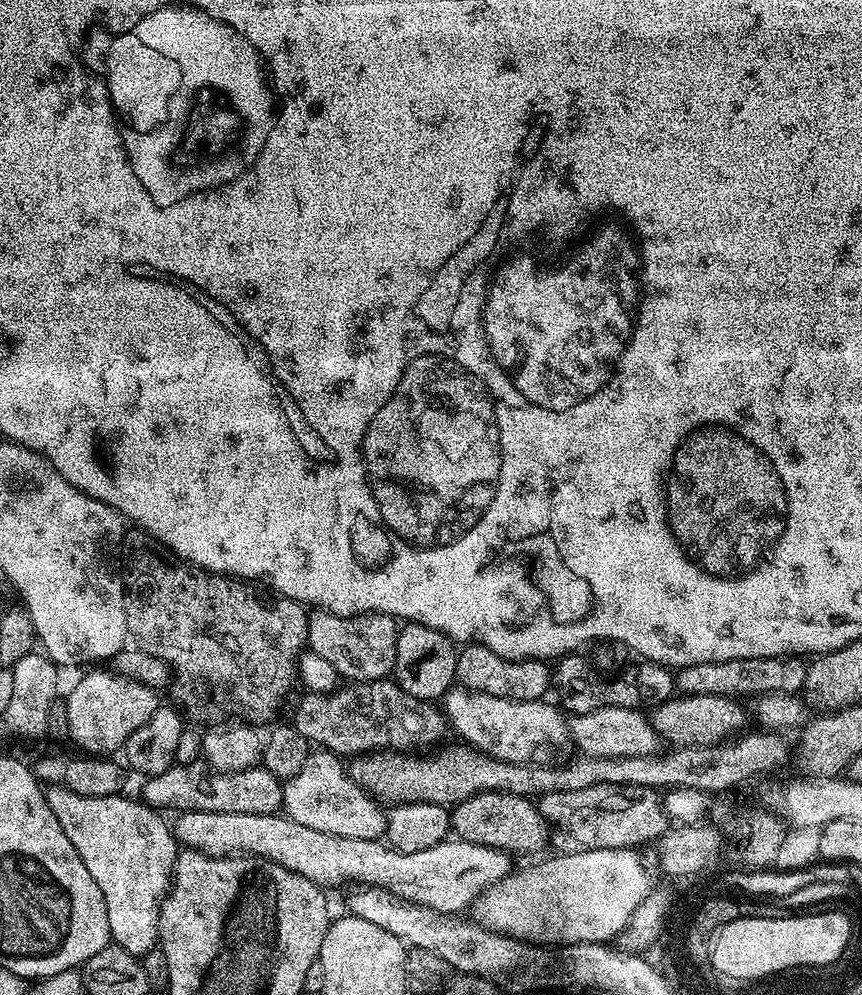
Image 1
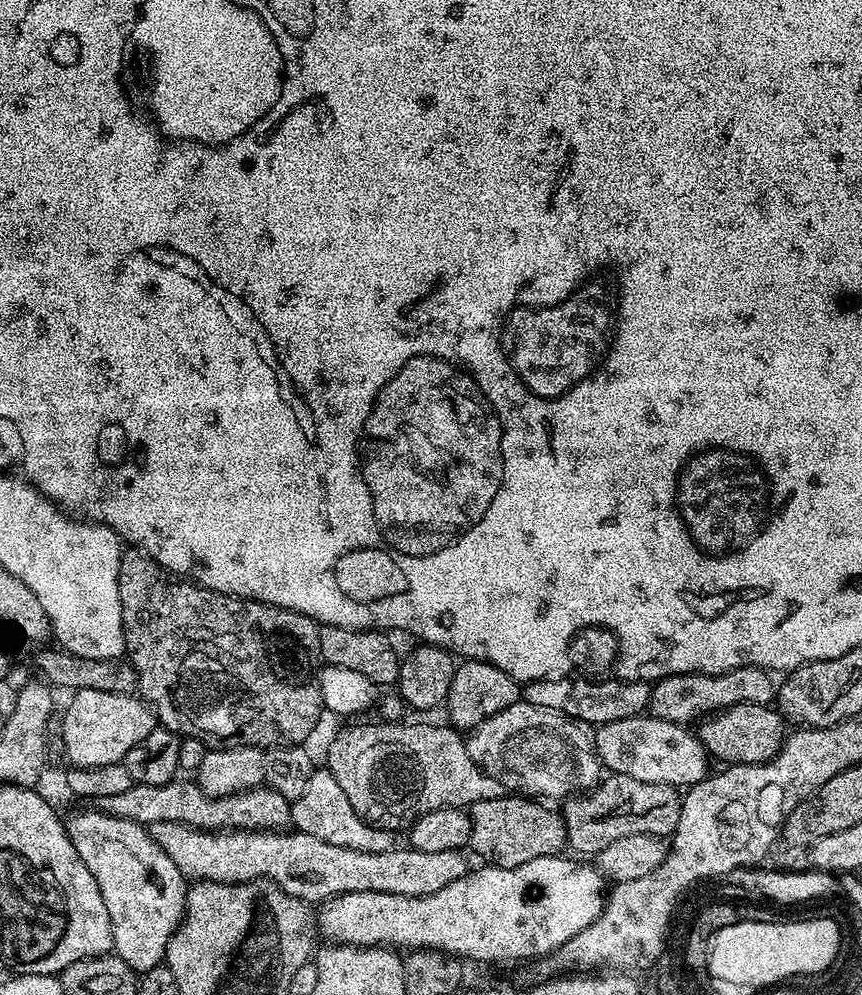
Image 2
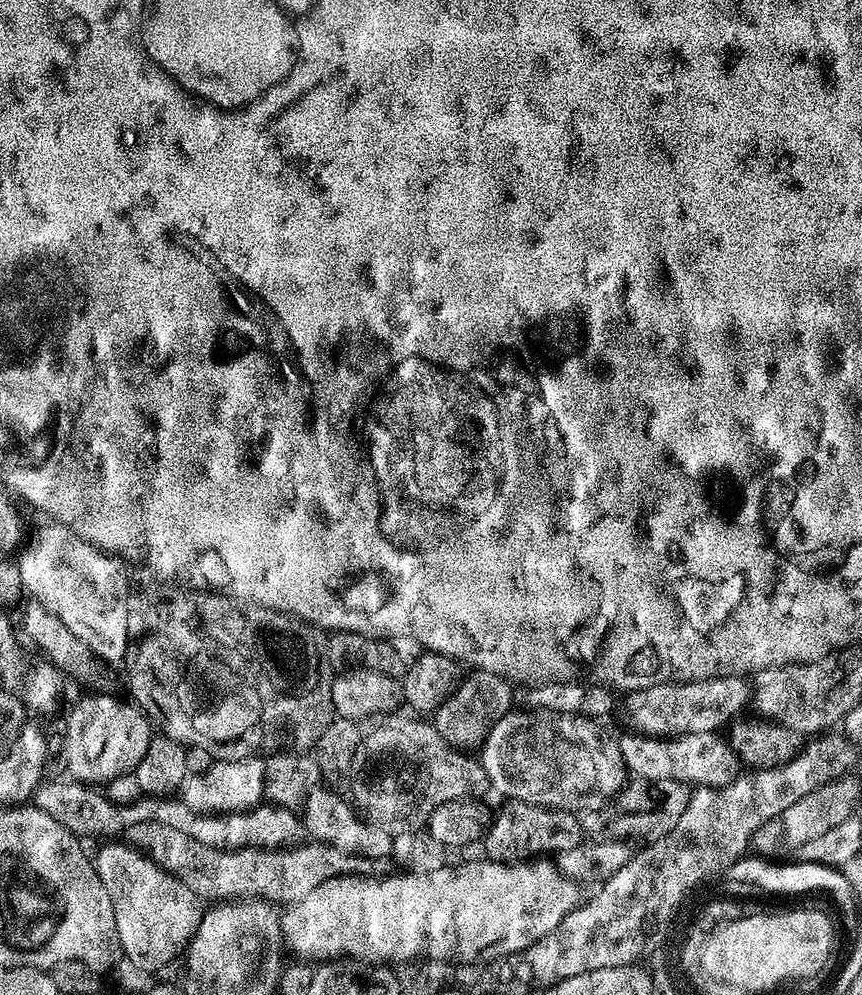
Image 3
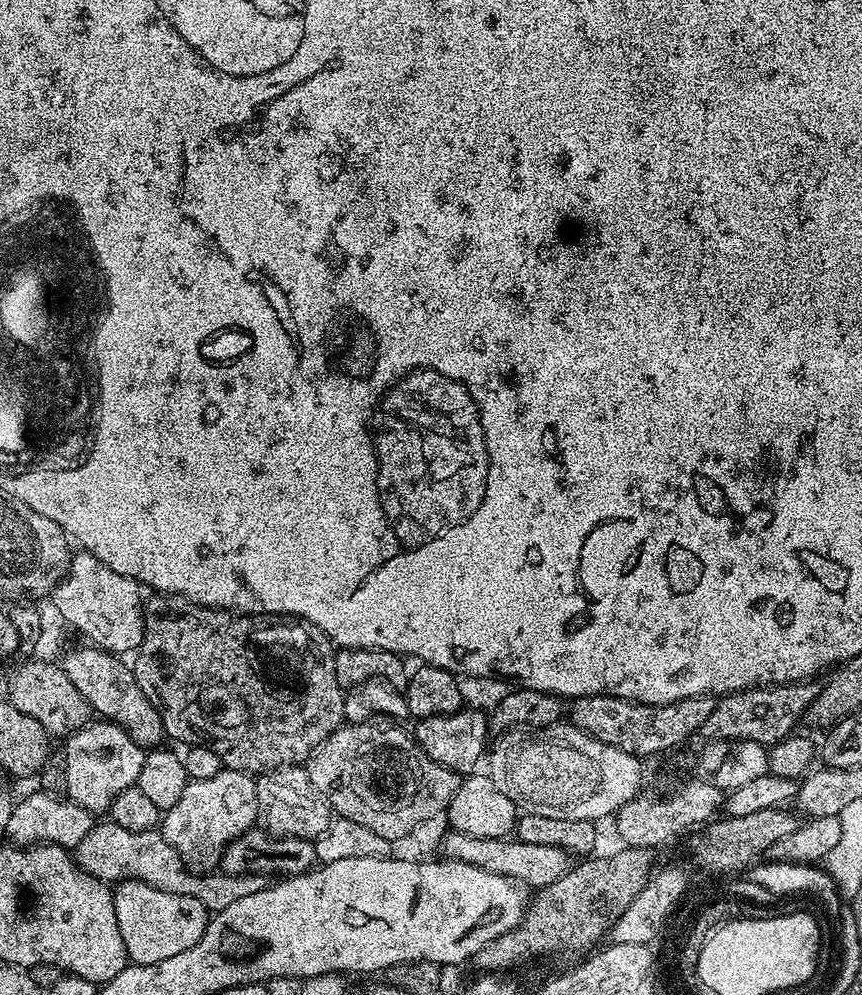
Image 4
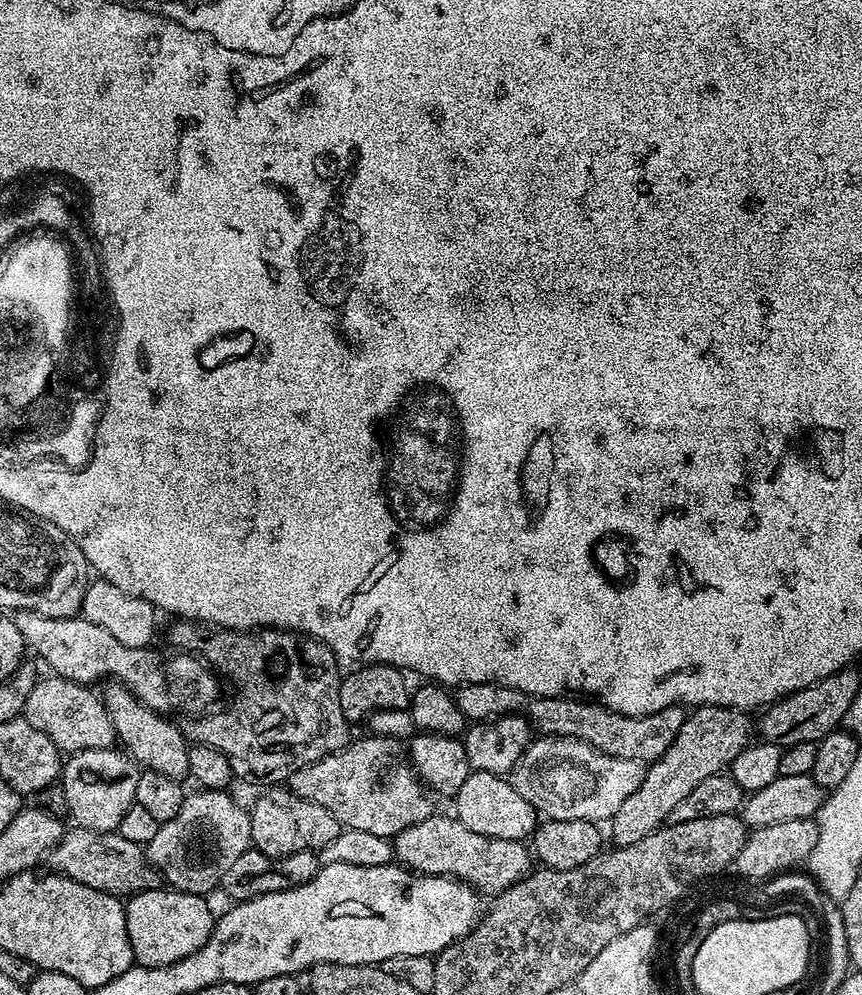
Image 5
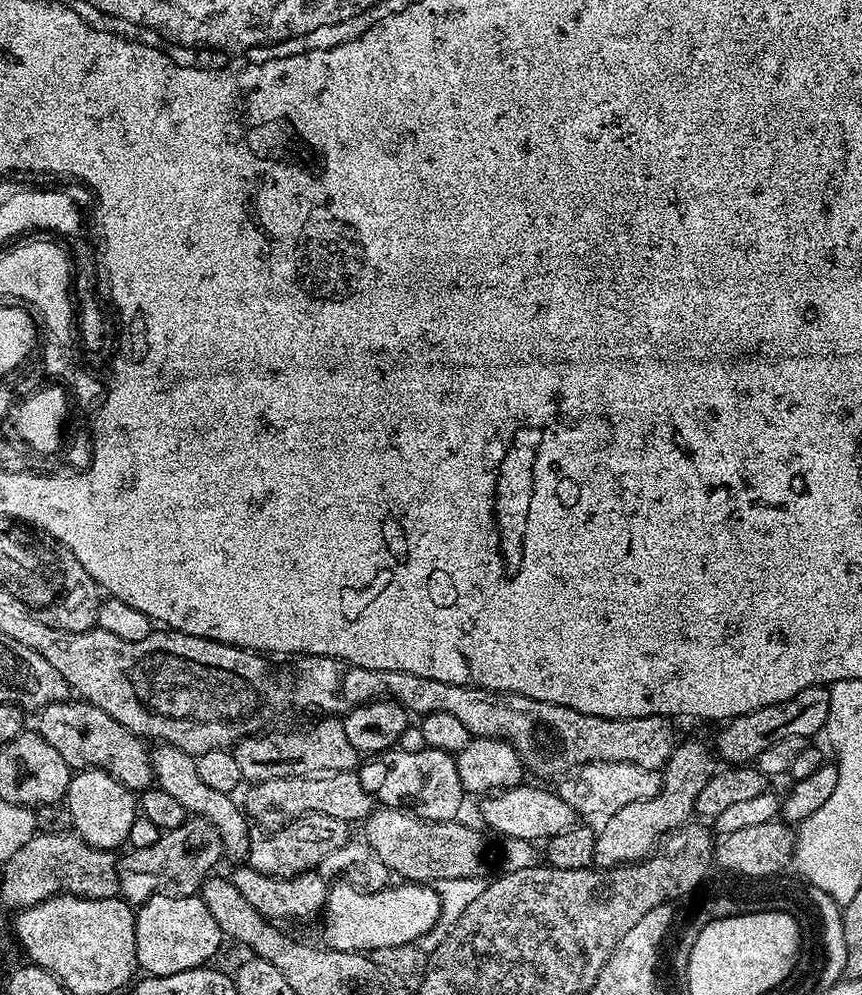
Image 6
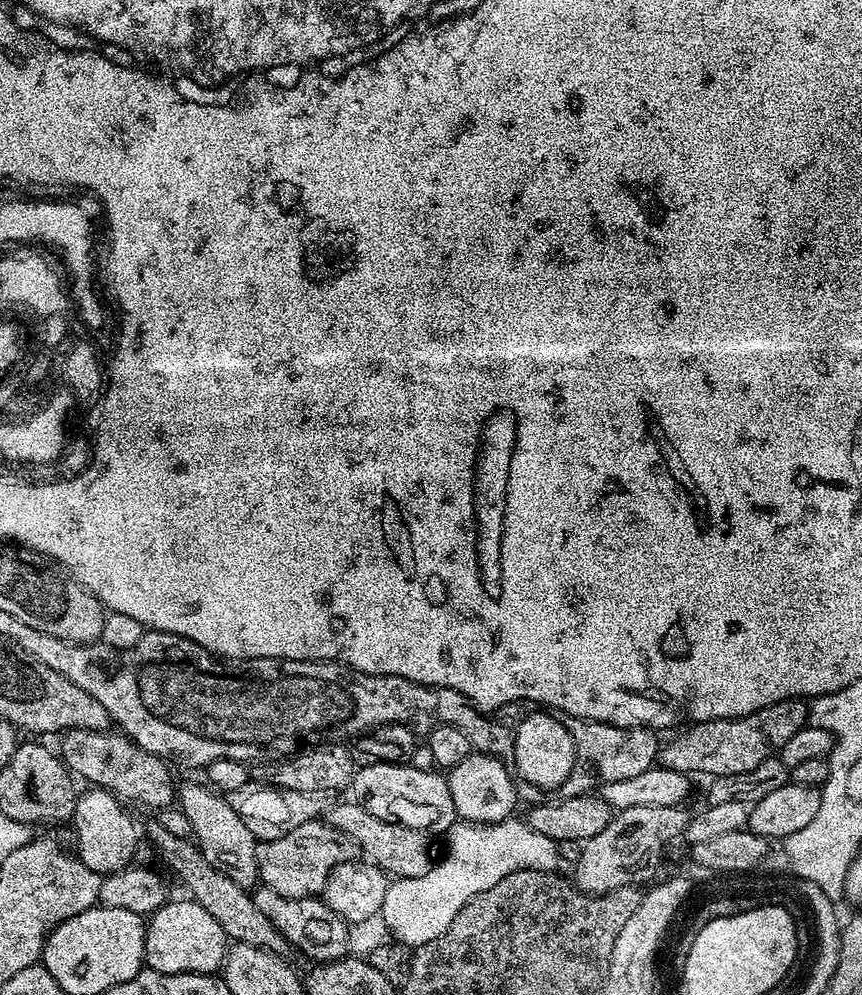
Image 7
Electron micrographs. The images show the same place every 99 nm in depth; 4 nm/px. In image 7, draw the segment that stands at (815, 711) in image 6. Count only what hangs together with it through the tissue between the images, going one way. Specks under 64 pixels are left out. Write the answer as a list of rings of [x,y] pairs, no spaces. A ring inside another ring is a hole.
[[[803,699],[783,700],[766,706],[754,714],[746,714],[729,720],[706,720],[685,727],[681,736],[673,738],[661,747],[659,767],[695,774],[701,772],[707,778],[726,774],[746,774],[762,762],[773,759],[798,730],[809,723],[808,704]]]

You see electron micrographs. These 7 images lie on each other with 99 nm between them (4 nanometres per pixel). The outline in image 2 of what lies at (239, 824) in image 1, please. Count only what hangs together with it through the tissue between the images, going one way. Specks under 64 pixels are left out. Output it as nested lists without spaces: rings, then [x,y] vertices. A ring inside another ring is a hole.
[[[154,822],[150,831],[158,846],[170,854],[174,866],[189,881],[213,880],[241,884],[247,880],[273,880],[286,894],[305,902],[323,902],[347,892],[385,892],[425,896],[450,886],[470,871],[463,851],[417,852],[411,846],[394,846],[388,852],[363,852],[330,846],[314,834],[295,830],[254,832],[247,828],[206,832],[178,822]]]

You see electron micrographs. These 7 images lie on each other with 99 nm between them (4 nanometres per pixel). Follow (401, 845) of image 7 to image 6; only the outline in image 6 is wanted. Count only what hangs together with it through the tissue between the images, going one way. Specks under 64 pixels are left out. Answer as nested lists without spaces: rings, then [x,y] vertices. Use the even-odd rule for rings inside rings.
[[[380,806],[363,821],[362,828],[365,836],[363,839],[372,849],[372,853],[388,867],[389,873],[404,882],[428,884],[450,878],[476,876],[479,873],[480,863],[484,860],[484,840],[470,825],[460,823],[459,819],[423,820],[421,816],[416,816],[401,807]]]

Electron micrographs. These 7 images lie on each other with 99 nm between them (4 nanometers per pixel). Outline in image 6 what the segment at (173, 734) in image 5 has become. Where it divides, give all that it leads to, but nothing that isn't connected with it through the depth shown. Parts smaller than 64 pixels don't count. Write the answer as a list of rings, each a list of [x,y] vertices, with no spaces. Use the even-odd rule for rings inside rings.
[[[163,742],[157,743],[151,749],[151,753],[152,775],[158,787],[166,790],[166,794],[171,794],[189,814],[200,816],[206,822],[210,822],[214,826],[214,830],[218,830],[225,853],[229,857],[232,855],[236,862],[243,861],[248,854],[250,827],[248,828],[249,821],[246,819],[241,805],[237,801],[236,805],[229,793],[213,790],[211,786],[205,786],[202,783],[202,778],[198,775],[196,757]]]

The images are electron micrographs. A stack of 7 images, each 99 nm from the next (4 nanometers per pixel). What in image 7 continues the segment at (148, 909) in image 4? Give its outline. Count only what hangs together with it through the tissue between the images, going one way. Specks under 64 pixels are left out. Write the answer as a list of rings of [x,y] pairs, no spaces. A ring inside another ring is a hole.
[[[191,898],[169,899],[151,913],[144,930],[144,963],[162,974],[215,973],[223,965],[230,947],[228,935],[213,916]]]

